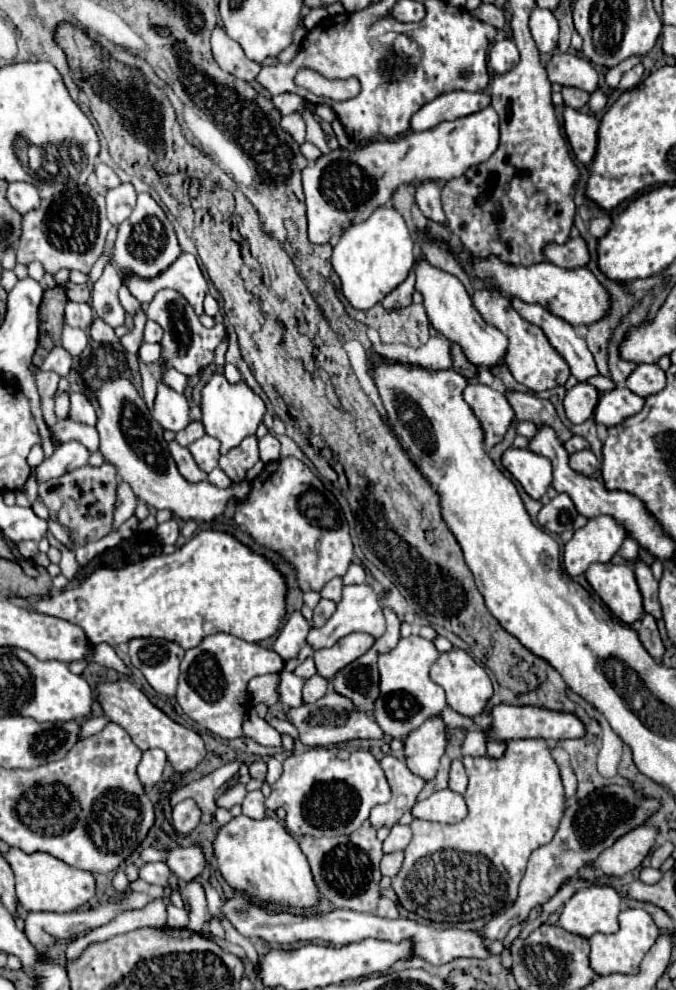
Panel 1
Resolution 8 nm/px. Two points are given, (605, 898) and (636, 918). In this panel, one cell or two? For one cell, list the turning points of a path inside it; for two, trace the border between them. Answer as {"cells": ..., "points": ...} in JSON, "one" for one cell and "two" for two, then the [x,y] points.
{"cells":"two","points":[[588,938],[592,937],[595,933],[613,934],[619,931],[620,925],[618,922],[618,916],[624,907]]}

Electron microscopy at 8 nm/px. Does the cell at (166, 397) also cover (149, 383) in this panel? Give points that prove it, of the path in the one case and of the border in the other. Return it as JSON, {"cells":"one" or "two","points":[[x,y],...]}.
{"cells":"two","points":[[151,410],[155,402],[159,379]]}

